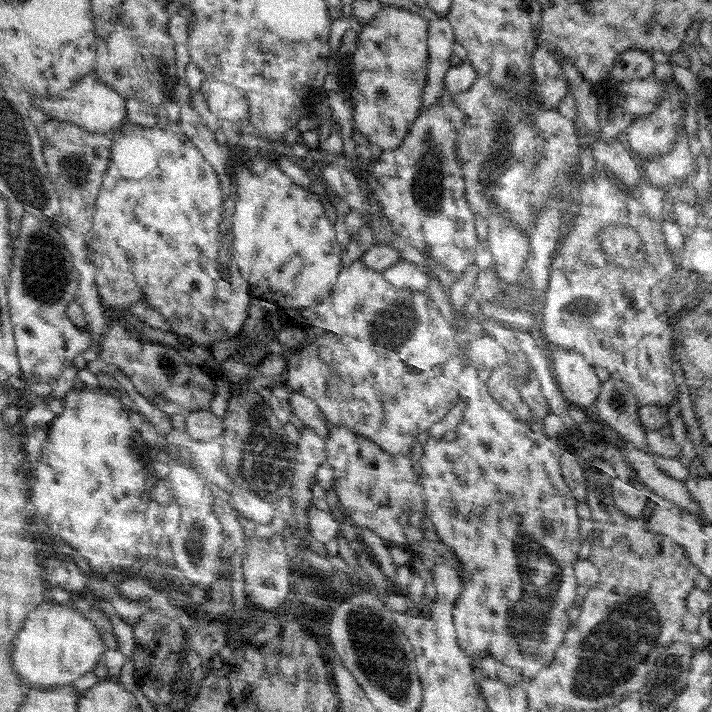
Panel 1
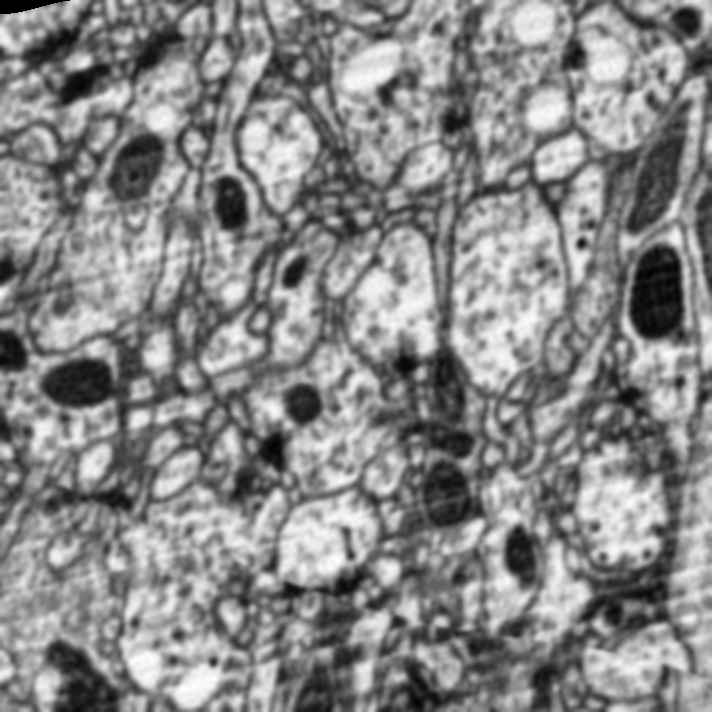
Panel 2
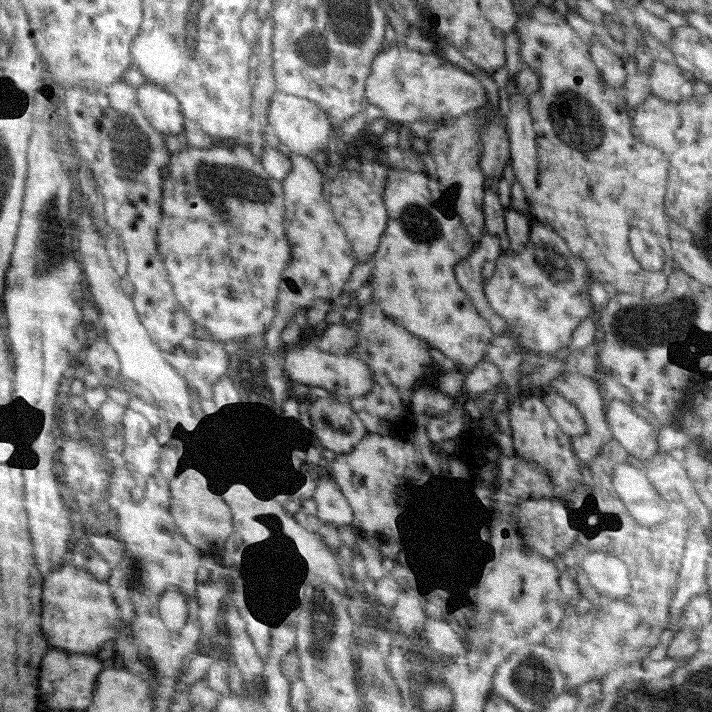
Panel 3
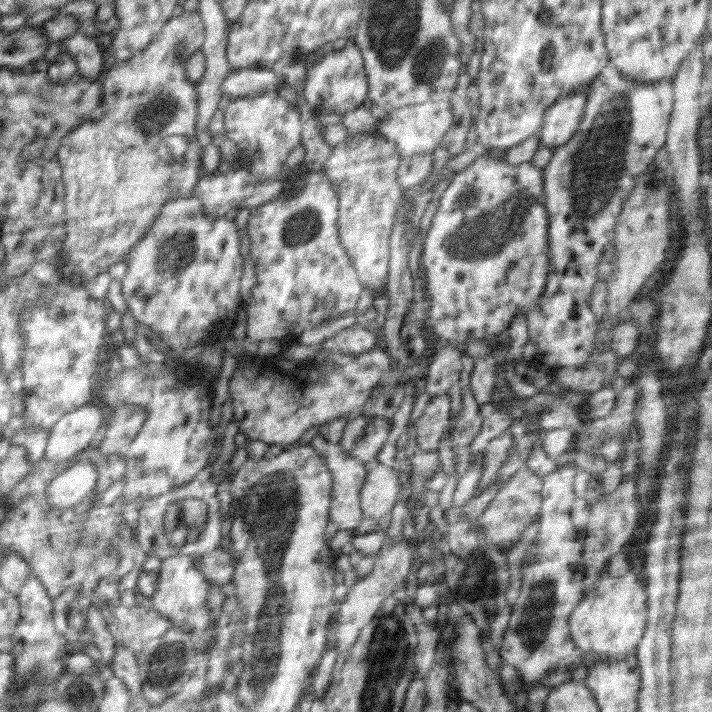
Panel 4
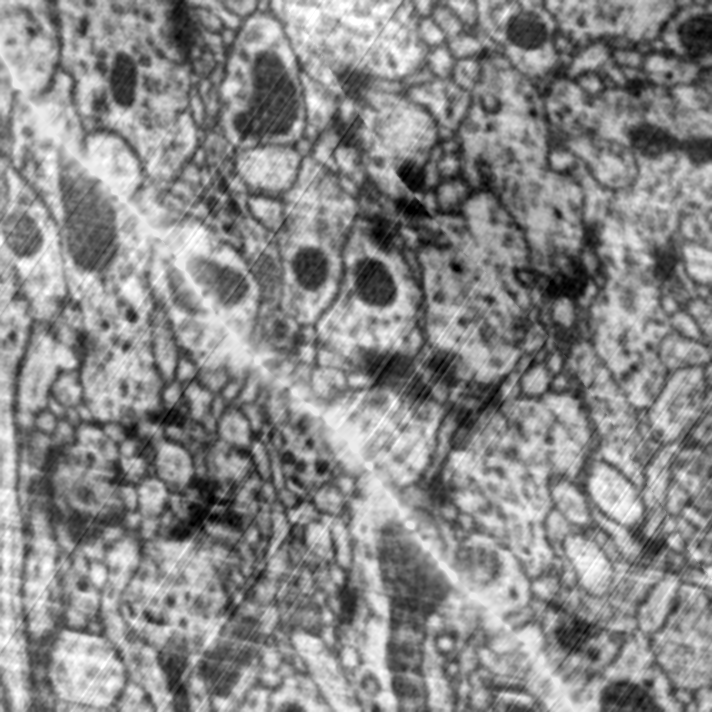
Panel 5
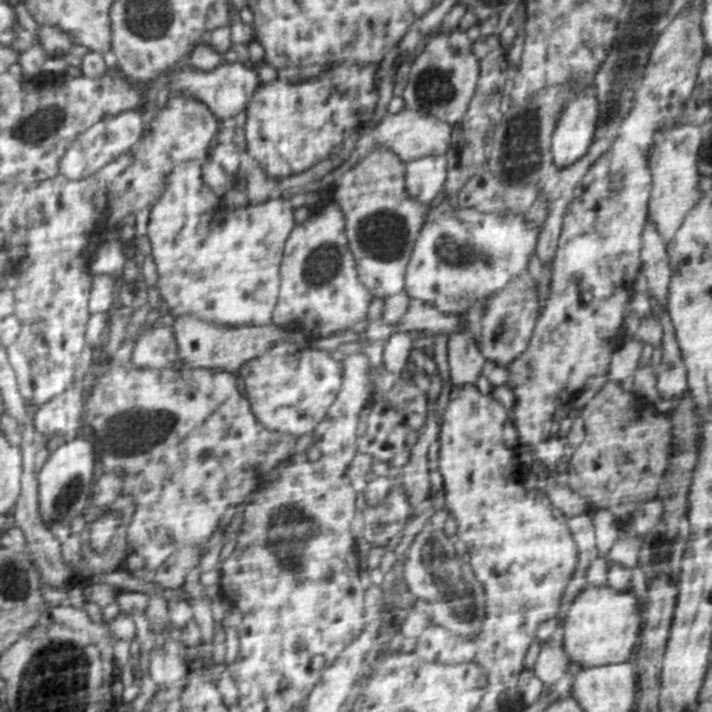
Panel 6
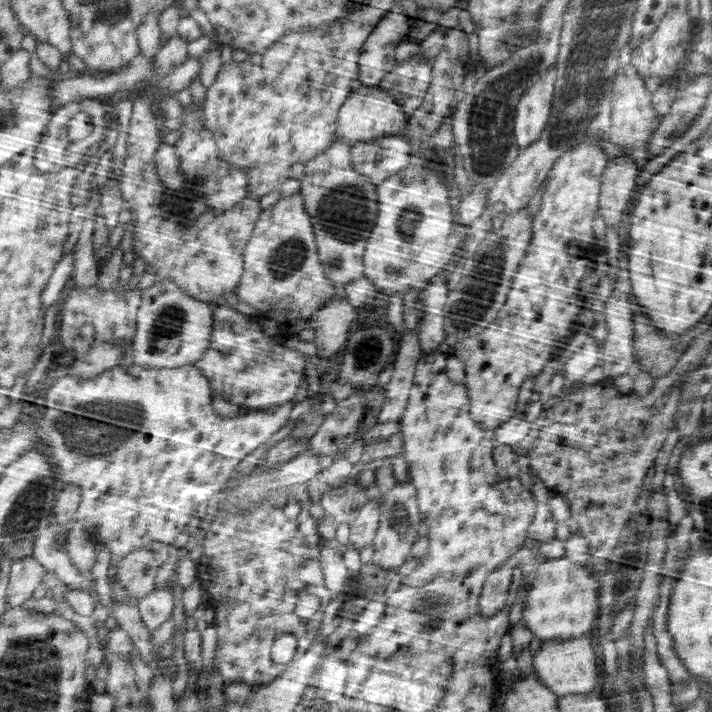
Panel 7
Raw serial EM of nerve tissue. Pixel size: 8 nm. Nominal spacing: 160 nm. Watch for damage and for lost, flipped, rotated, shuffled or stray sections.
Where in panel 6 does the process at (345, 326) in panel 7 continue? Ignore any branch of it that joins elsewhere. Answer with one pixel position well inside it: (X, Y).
(294, 622)

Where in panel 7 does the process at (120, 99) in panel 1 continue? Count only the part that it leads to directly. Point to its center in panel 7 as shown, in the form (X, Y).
(530, 115)

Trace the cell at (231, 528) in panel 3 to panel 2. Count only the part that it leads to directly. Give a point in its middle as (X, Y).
(511, 564)

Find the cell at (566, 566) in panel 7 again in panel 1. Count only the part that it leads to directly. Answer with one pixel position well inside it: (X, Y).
(59, 646)

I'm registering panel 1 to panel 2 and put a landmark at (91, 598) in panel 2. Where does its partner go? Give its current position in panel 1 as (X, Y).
(603, 547)

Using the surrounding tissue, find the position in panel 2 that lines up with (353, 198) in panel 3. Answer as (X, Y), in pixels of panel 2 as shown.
(353, 252)

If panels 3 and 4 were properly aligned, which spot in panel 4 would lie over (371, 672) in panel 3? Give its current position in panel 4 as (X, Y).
(336, 672)

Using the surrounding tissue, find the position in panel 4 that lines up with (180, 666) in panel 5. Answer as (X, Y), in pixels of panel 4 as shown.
(499, 611)

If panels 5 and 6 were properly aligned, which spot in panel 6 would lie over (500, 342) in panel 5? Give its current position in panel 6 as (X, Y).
(199, 309)

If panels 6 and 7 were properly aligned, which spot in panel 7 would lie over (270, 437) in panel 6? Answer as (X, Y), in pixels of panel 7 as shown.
(242, 425)

